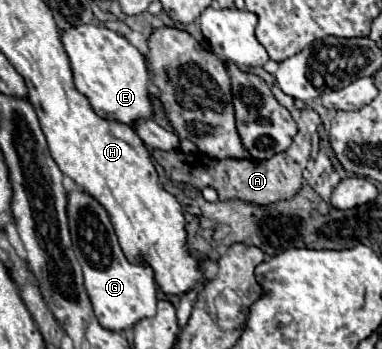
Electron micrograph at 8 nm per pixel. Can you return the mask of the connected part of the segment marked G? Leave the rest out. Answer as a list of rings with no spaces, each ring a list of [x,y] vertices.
[[[82,189],[72,191],[68,193],[68,221],[74,253],[84,271],[84,287],[90,295],[100,325],[120,333],[126,329],[134,329],[142,319],[154,317],[158,303],[154,273],[146,265],[128,263],[128,259],[122,255],[104,207],[96,199],[90,199],[90,195],[86,195]]]

